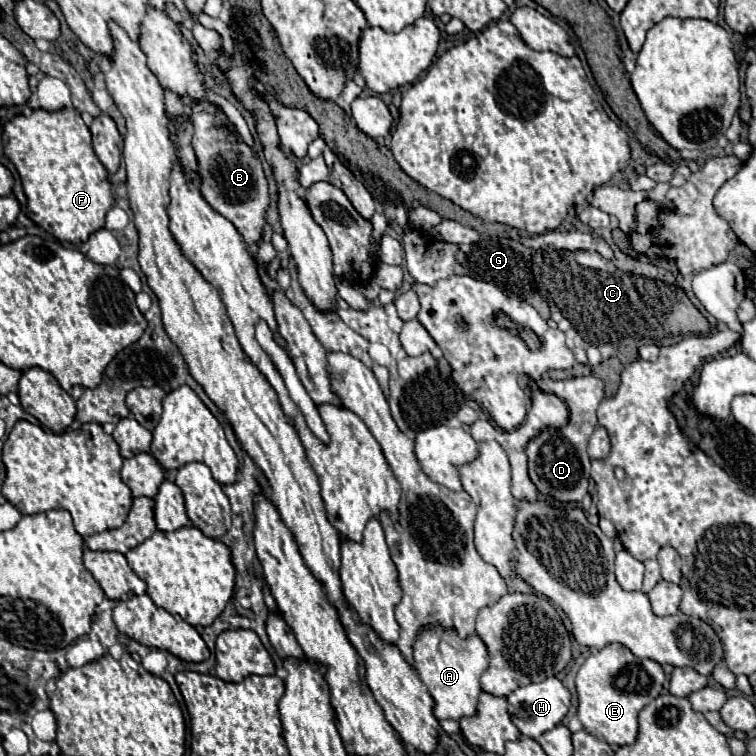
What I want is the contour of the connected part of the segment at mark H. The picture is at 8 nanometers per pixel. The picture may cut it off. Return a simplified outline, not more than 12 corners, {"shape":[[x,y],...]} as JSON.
{"shape":[[556,677],[518,687],[508,713],[522,735],[560,725],[570,691]]}

